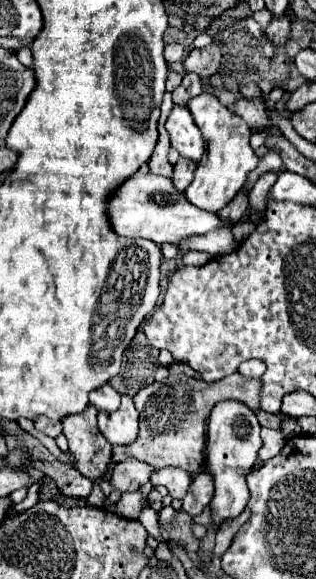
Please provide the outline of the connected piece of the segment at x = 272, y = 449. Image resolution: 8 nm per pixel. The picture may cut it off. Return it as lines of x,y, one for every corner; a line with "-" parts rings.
267,427
261,429
261,439
263,439
263,447
259,451
261,461
267,461
267,459
279,455
279,451
283,449
283,443
285,443
285,437
281,435
281,431
273,431

